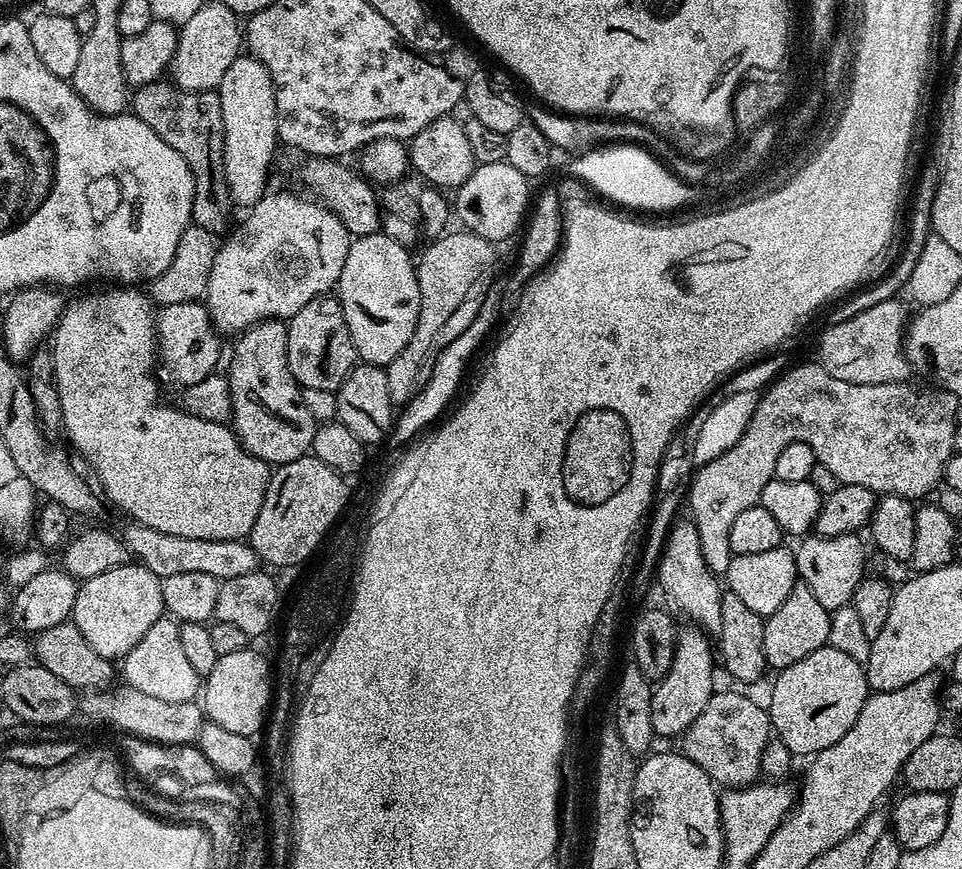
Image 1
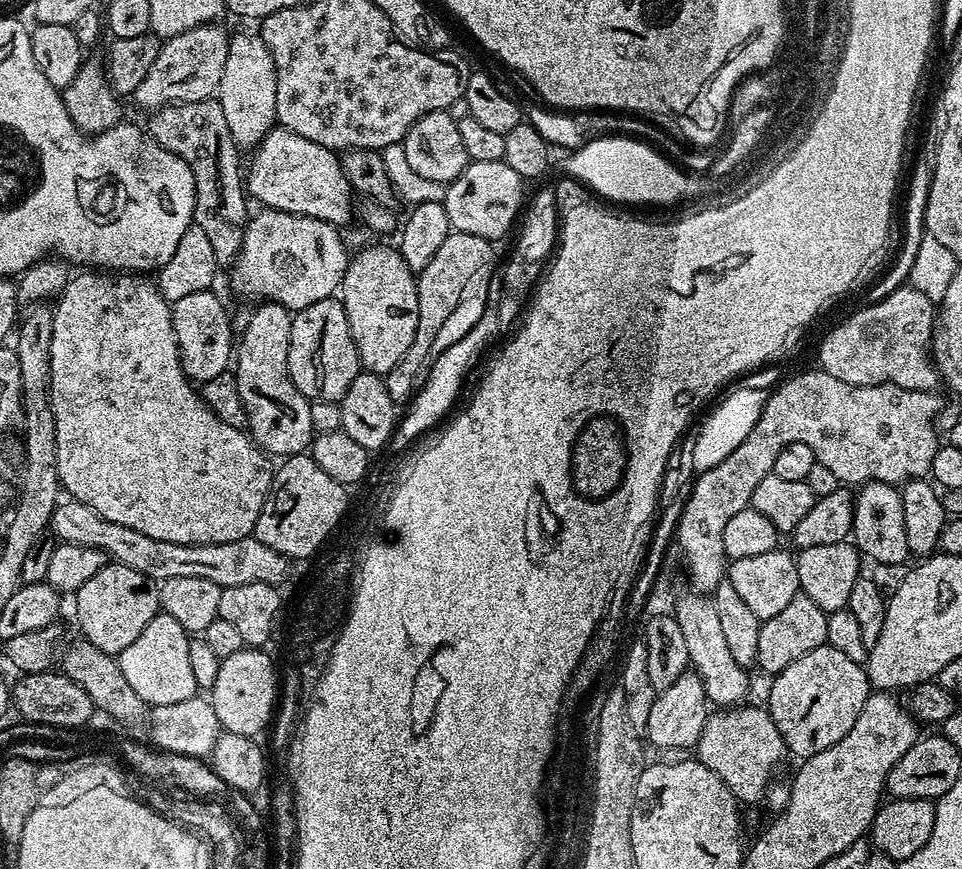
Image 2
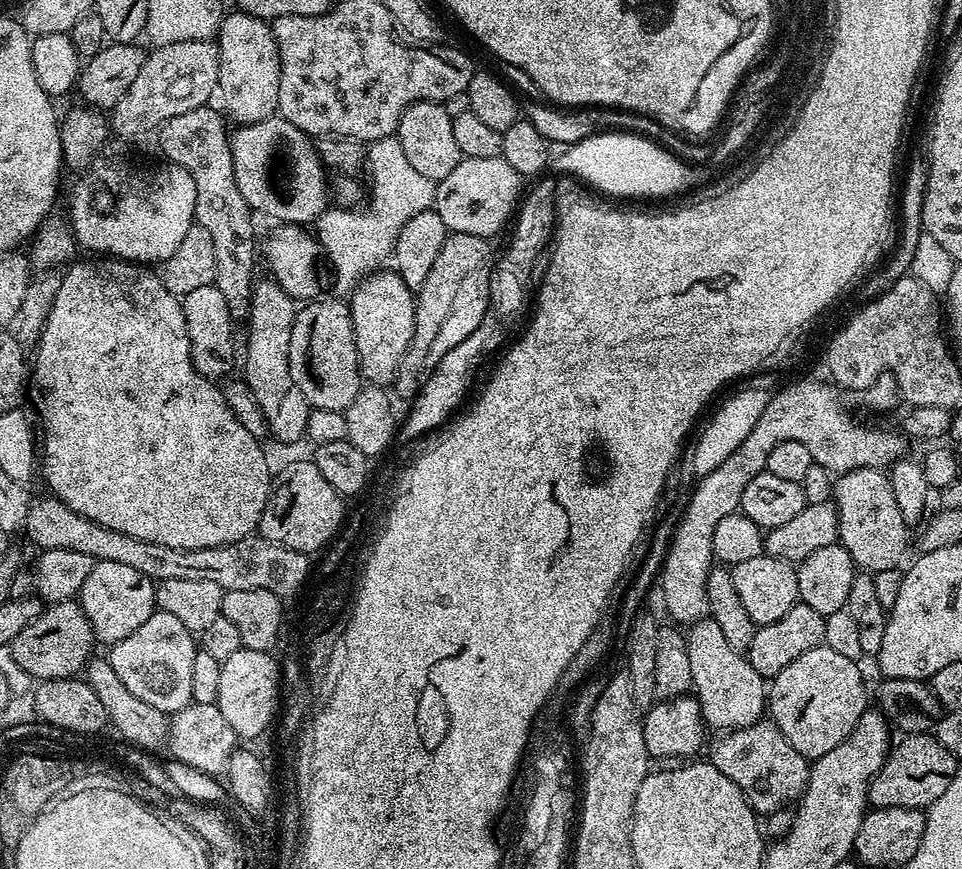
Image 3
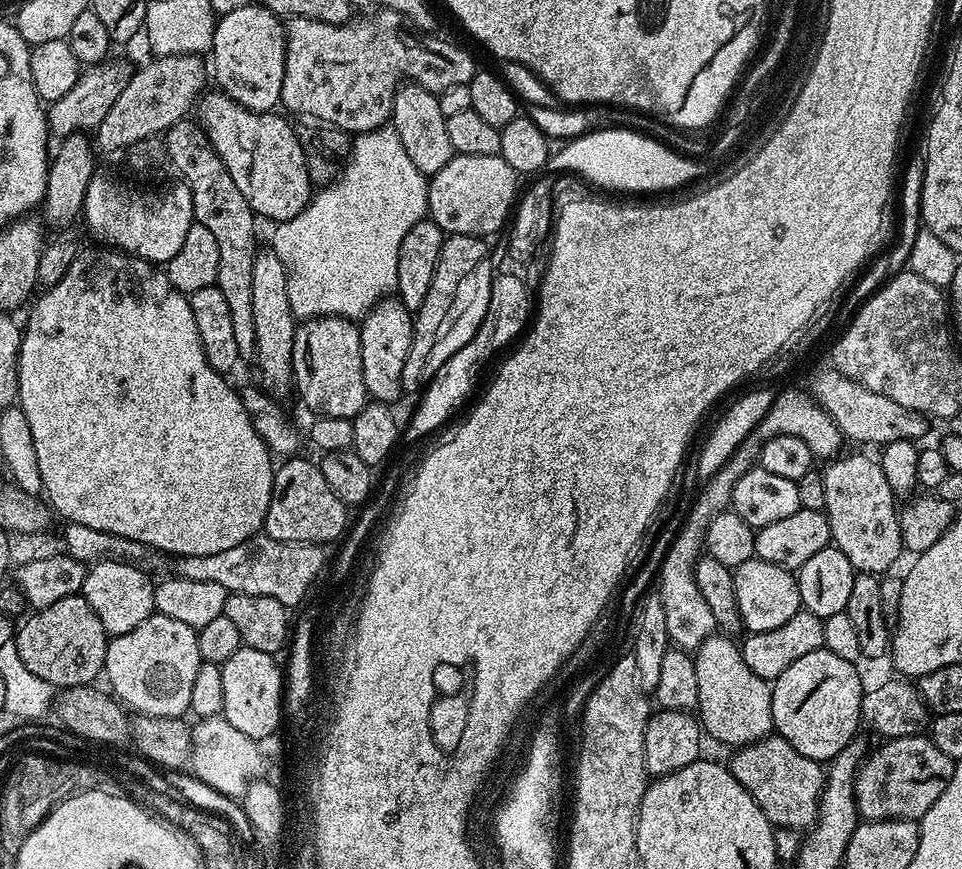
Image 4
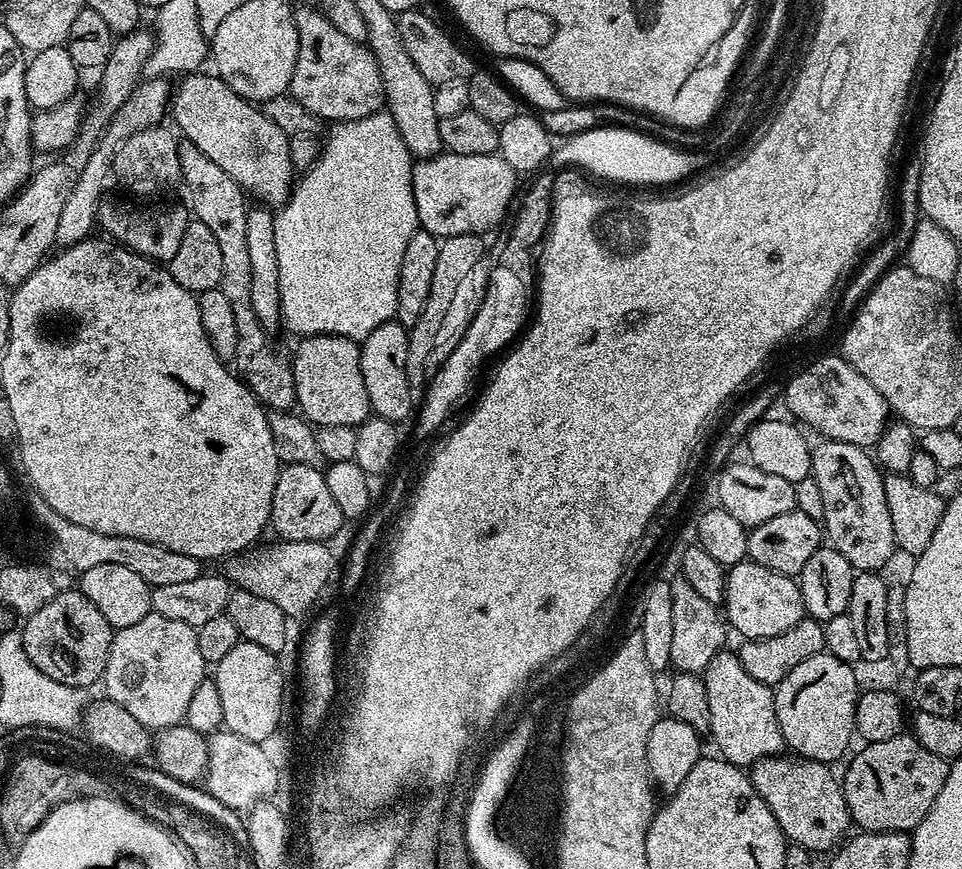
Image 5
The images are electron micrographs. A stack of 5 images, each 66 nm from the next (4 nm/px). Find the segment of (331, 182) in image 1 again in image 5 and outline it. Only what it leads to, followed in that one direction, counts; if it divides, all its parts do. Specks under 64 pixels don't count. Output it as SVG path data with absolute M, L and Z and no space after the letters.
M197 70L185 75L177 88L175 85L170 100L170 116L180 127L179 135L198 146L210 162L218 162L218 166L222 166L222 170L226 170L226 174L230 174L230 178L234 178L249 197L257 196L260 199L257 201L264 206L282 206L294 187L294 169L288 145L290 137L253 101L234 94L221 76L204 74Z

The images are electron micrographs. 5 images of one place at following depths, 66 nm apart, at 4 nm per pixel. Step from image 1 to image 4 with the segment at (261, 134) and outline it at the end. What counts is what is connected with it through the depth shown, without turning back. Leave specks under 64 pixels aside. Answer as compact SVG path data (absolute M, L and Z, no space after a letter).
M249 2L238 10L223 13L216 21L214 42L210 53L210 68L216 71L219 91L251 112L271 112L280 104L282 78L286 66L286 24L260 2Z

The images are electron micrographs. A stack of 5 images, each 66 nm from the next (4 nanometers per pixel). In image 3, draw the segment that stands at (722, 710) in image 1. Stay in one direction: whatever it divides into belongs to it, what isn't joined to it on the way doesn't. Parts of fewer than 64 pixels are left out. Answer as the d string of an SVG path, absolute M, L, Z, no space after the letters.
M761 718L756 724L733 728L721 736L724 737L712 748L710 763L742 789L753 812L779 812L800 800L807 786L810 761L786 742L782 730L771 719Z

